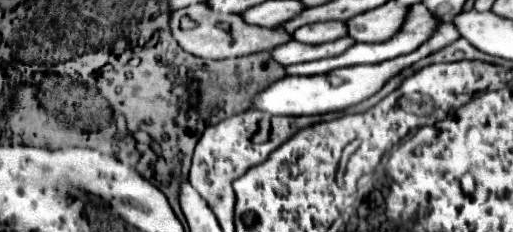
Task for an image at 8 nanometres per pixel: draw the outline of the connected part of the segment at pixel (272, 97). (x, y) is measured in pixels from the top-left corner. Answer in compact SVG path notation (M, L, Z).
M442 23L438 25L436 33L416 51L390 59L390 61L382 61L376 65L354 65L354 67L344 67L344 69L334 69L330 73L324 75L294 75L294 77L284 77L276 83L272 83L268 89L264 89L262 93L258 93L252 103L256 109L272 113L272 115L322 115L322 113L330 113L330 111L344 111L372 95L376 95L392 77L396 77L402 69L414 65L416 61L424 59L426 55L432 55L434 51L440 51L442 47L448 47L450 43L454 43L456 39L460 39L458 29L454 29L452 23Z

